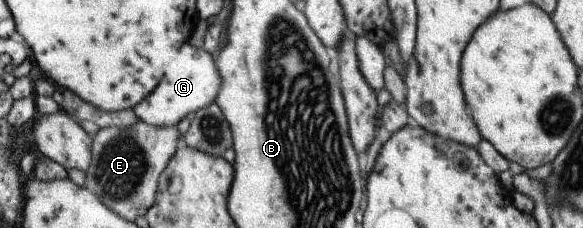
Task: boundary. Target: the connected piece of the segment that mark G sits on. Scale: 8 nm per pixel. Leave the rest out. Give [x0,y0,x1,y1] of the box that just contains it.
[132,44,221,128]

